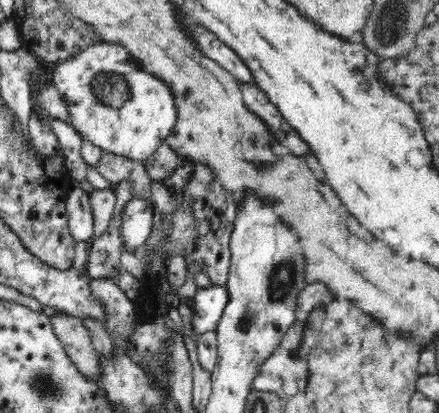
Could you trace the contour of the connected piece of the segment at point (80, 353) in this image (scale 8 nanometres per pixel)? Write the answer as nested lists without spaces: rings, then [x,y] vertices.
[[[61,309],[56,310],[57,313],[50,313],[48,317],[56,337],[63,343],[64,349],[80,372],[84,372],[86,376],[99,377],[96,369],[96,349],[81,318]]]

